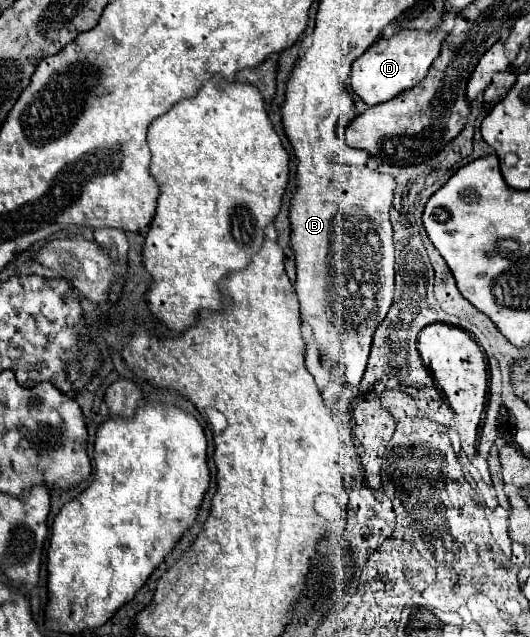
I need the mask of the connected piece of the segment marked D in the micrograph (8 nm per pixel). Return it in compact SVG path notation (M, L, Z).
M441 28L435 30L401 30L391 38L379 38L365 50L351 68L351 88L355 94L369 106L387 102L395 98L399 92L413 88L427 76L433 60L439 56L441 42L445 40L447 32Z

